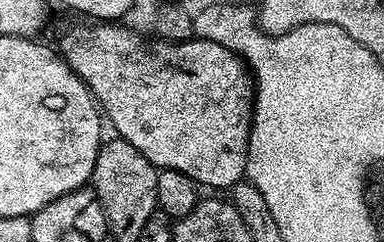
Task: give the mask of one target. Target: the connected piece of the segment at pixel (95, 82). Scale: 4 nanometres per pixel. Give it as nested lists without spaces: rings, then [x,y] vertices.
[[[123,22],[79,23],[83,24],[75,24],[72,28],[67,28],[60,34],[57,51],[59,55],[66,60],[68,66],[83,79],[83,83],[90,88],[91,95],[95,97],[102,115],[106,117],[109,124],[109,119],[111,119],[111,124],[115,127],[114,135],[118,137],[118,139],[129,142],[129,146],[141,150],[141,154],[145,154],[145,158],[149,158],[149,162],[155,165],[156,168],[160,170],[169,169],[181,171],[181,173],[187,174],[189,178],[195,180],[196,183],[204,189],[207,187],[230,190],[246,177],[251,122],[255,115],[255,81],[251,75],[250,68],[248,68],[245,61],[243,61],[236,52],[212,40],[200,40],[198,38],[189,40],[153,38],[153,40],[146,40],[141,33],[134,32],[131,28],[126,28]]]

